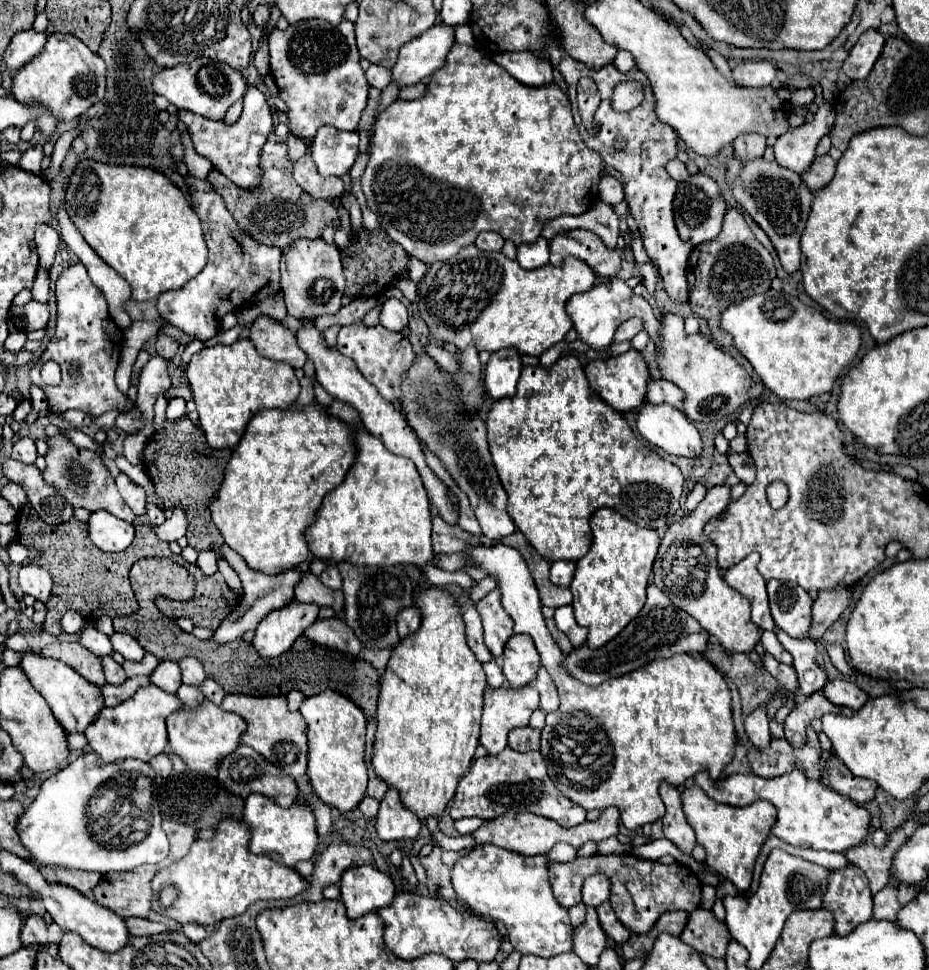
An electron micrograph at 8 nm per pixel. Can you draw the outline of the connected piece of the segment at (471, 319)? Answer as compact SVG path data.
M467 246L463 248L455 258L451 258L451 262L435 262L429 266L425 278L419 282L419 292L417 292L417 300L415 300L415 306L417 306L417 312L419 316L423 318L423 322L429 326L429 332L435 340L443 342L443 344L455 344L459 350L465 350L469 344L475 344L475 348L479 352L497 352L497 350L503 350L503 348L515 348L519 354L529 354L529 356L541 356L545 350L549 350L553 344L561 342L565 338L565 334L573 328L567 312L565 312L565 302L573 296L573 294L581 294L585 290L591 290L591 286L595 284L595 274L591 272L591 268L577 260L577 258L567 258L563 262L563 266L543 266L543 268L537 268L537 270L523 270L519 266L517 260L509 260L507 256L503 256L501 252L483 252L479 250L477 246Z

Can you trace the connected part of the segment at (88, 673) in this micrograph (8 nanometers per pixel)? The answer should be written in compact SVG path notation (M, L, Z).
M55 642L55 644L45 646L41 650L41 654L47 656L47 658L55 658L55 660L69 664L71 668L77 670L77 674L81 674L83 678L87 678L95 686L105 684L101 658L95 656L93 652L89 652L79 642Z

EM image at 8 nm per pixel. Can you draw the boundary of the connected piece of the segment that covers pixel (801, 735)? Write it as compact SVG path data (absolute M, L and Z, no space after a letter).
M815 692L807 698L803 698L795 708L793 712L787 716L785 720L785 738L787 742L793 746L793 748L801 748L807 740L805 736L805 728L811 724L813 718L821 718L823 714L845 714L845 716L851 716L853 710L845 708L845 706L835 706L831 704L823 694Z

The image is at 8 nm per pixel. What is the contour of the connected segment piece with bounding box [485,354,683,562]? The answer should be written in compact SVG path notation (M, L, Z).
M573 354L561 356L551 368L525 366L515 398L497 400L491 406L485 424L489 432L493 464L509 496L509 516L525 534L527 542L543 558L547 558L547 562L577 562L583 558L591 546L591 514L605 506L619 510L619 492L621 514L641 528L665 528L673 522L679 510L679 498L683 492L681 470L675 464L663 460L653 448L643 446L643 442L635 438L623 414L607 406L595 392L589 390L583 368Z

